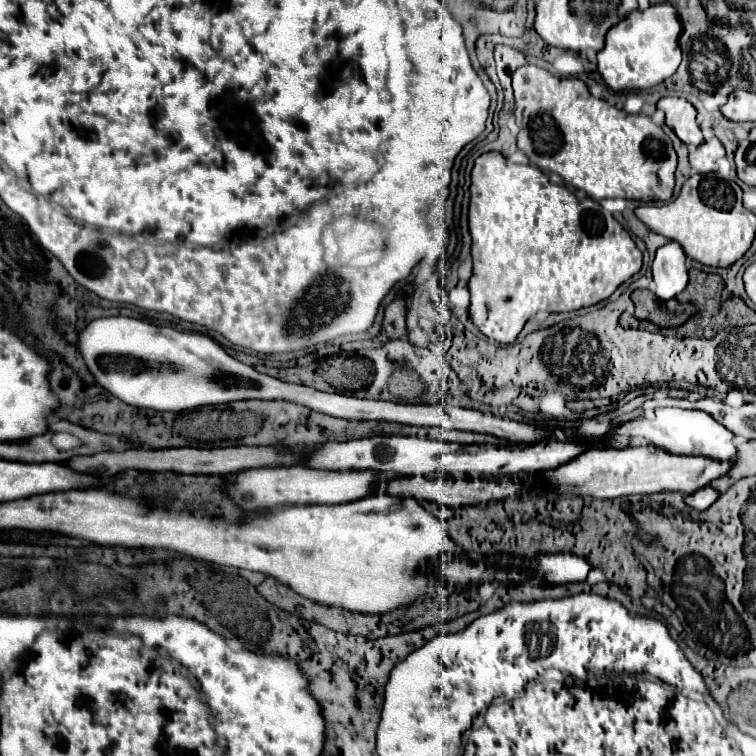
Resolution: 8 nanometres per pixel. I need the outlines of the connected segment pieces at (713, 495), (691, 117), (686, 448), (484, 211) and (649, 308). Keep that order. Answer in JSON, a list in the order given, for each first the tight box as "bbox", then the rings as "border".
[{"bbox":[684,486,718,510],"border":[[[704,486],[704,488],[688,494],[684,498],[684,502],[690,508],[694,508],[694,510],[706,510],[706,508],[710,508],[716,502],[716,498],[718,498],[718,492],[712,486]]]},{"bbox":[658,98,704,146],"border":[[[662,98],[658,108],[666,112],[666,124],[688,146],[704,142],[700,126],[696,122],[696,108],[684,98]]]},{"bbox":[604,408,734,460],"border":[[[656,408],[654,418],[648,420],[644,416],[638,416],[630,422],[612,426],[604,436],[606,448],[628,448],[634,444],[636,438],[644,438],[652,446],[664,448],[666,452],[678,454],[678,456],[704,456],[712,460],[730,460],[734,458],[734,444],[732,444],[732,432],[728,432],[720,422],[716,422],[712,416],[708,416],[702,410],[682,410],[682,408]]]},{"bbox":[470,151,642,342],"border":[[[517,151],[509,157],[486,152],[476,158],[470,184],[470,234],[474,274],[470,278],[470,320],[496,342],[514,342],[536,312],[572,312],[600,300],[642,268],[642,252],[614,216],[592,198],[578,198],[568,186],[554,184]]]},{"bbox":[632,290,696,328],"border":[[[636,290],[632,294],[632,302],[636,306],[636,318],[640,320],[650,320],[656,326],[670,328],[670,326],[680,326],[684,324],[690,316],[696,314],[694,304],[680,304],[676,300],[662,302],[656,298],[652,290]]]}]

